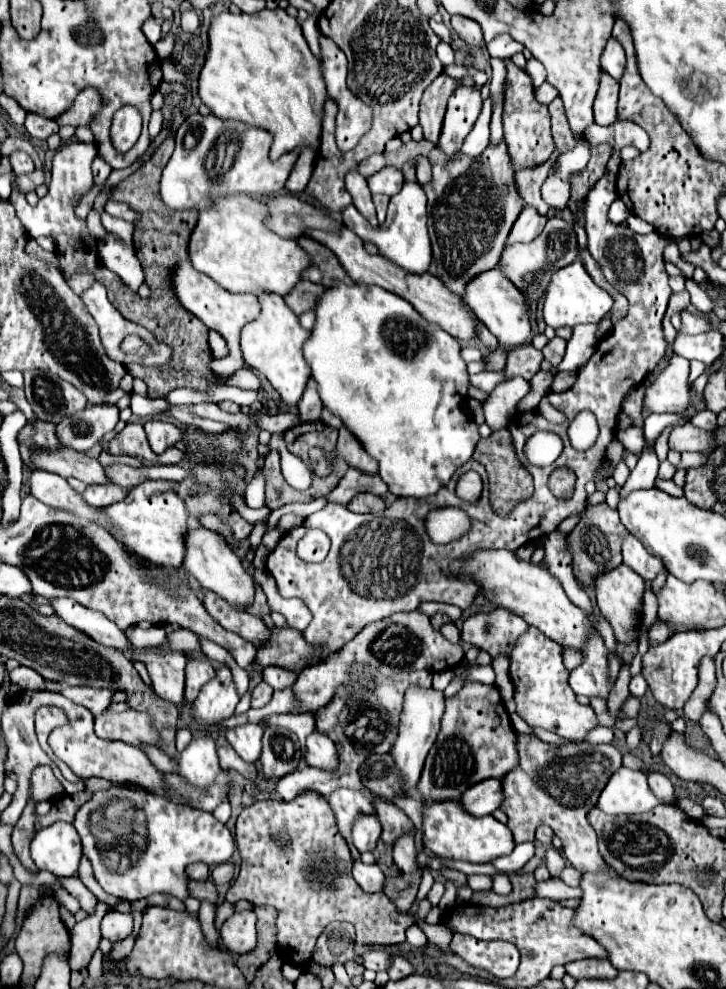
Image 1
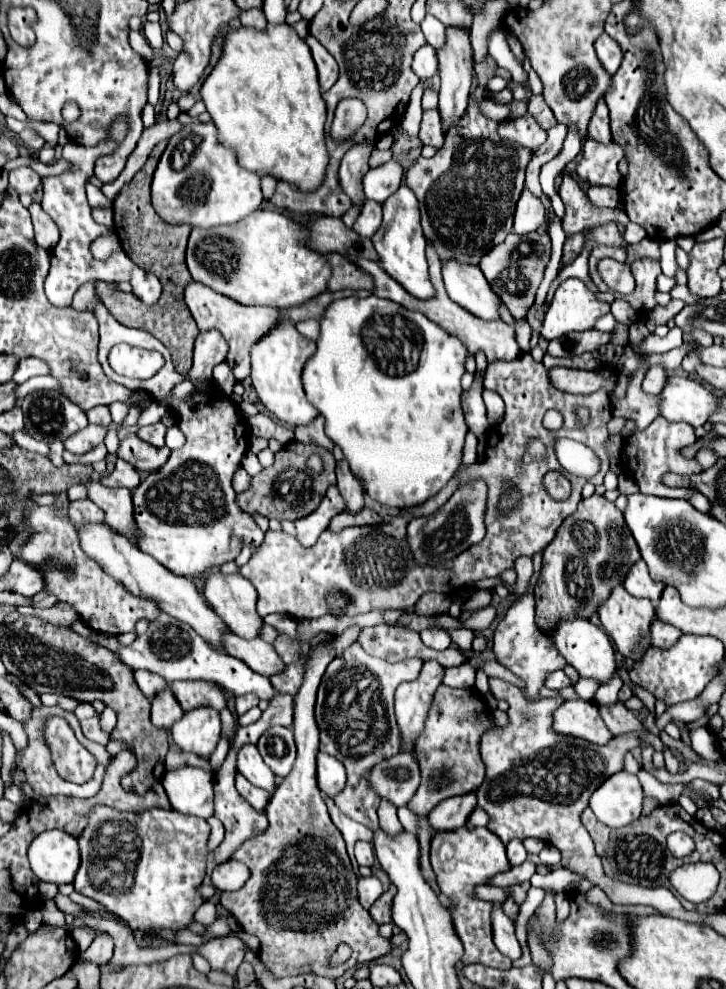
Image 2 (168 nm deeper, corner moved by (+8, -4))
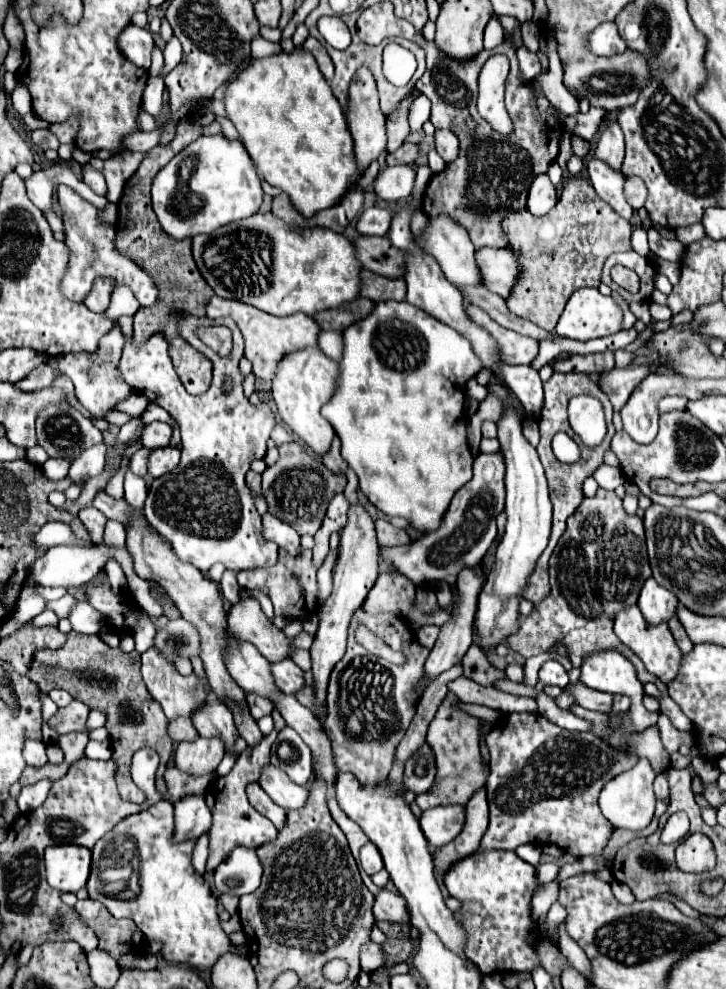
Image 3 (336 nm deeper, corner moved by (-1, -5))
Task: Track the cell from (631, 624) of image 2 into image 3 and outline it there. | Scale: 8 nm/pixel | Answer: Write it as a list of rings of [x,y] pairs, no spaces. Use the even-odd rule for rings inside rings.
[[[628,606],[626,610],[622,610],[622,614],[618,614],[618,618],[614,620],[614,634],[644,662],[646,670],[656,674],[664,684],[678,676],[678,668],[682,664],[684,654],[676,646],[668,626],[646,626],[646,620],[642,618],[638,606]]]

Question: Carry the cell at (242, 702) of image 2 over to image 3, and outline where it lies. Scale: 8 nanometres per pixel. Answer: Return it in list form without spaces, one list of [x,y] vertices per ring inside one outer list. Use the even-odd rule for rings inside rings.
[[[248,694],[246,696],[246,700],[248,700],[248,706],[250,706],[250,714],[252,714],[252,718],[254,720],[260,720],[262,716],[268,716],[268,714],[272,714],[272,704],[270,702],[266,702],[266,698],[258,698],[256,694]]]

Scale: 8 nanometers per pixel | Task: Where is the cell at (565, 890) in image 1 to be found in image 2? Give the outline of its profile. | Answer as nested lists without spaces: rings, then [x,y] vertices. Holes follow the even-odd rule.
[[[561,891],[559,895],[556,895],[555,905],[557,908],[557,921],[561,921],[561,919],[565,919],[565,917],[569,916],[569,897],[567,897],[567,893],[563,893],[563,891]]]

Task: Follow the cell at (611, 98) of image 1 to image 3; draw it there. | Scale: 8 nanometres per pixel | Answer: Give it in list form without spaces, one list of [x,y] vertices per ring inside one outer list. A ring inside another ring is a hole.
[[[610,120],[606,124],[604,132],[600,134],[594,158],[606,162],[614,170],[620,170],[622,160],[624,160],[624,136],[622,136],[622,130],[616,120]]]

